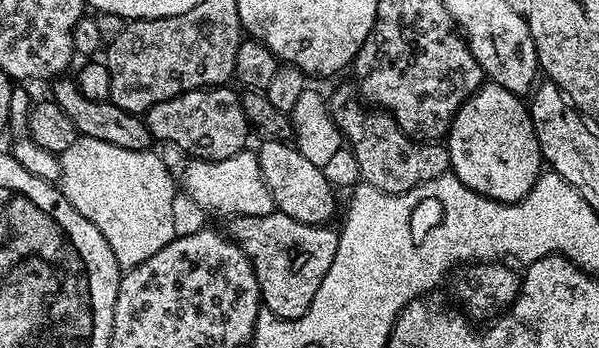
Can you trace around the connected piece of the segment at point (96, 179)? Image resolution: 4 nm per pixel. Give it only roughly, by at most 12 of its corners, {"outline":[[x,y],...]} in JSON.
{"outline":[[79,135],[63,198],[120,270],[175,240],[177,181],[155,151]]}

